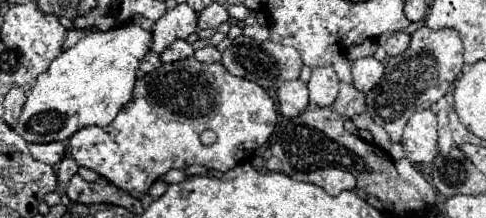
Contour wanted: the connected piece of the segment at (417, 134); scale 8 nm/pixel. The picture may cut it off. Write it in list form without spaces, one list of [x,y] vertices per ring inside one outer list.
[[[431,110],[413,114],[403,130],[401,144],[413,164],[431,162],[437,156],[437,116]]]

